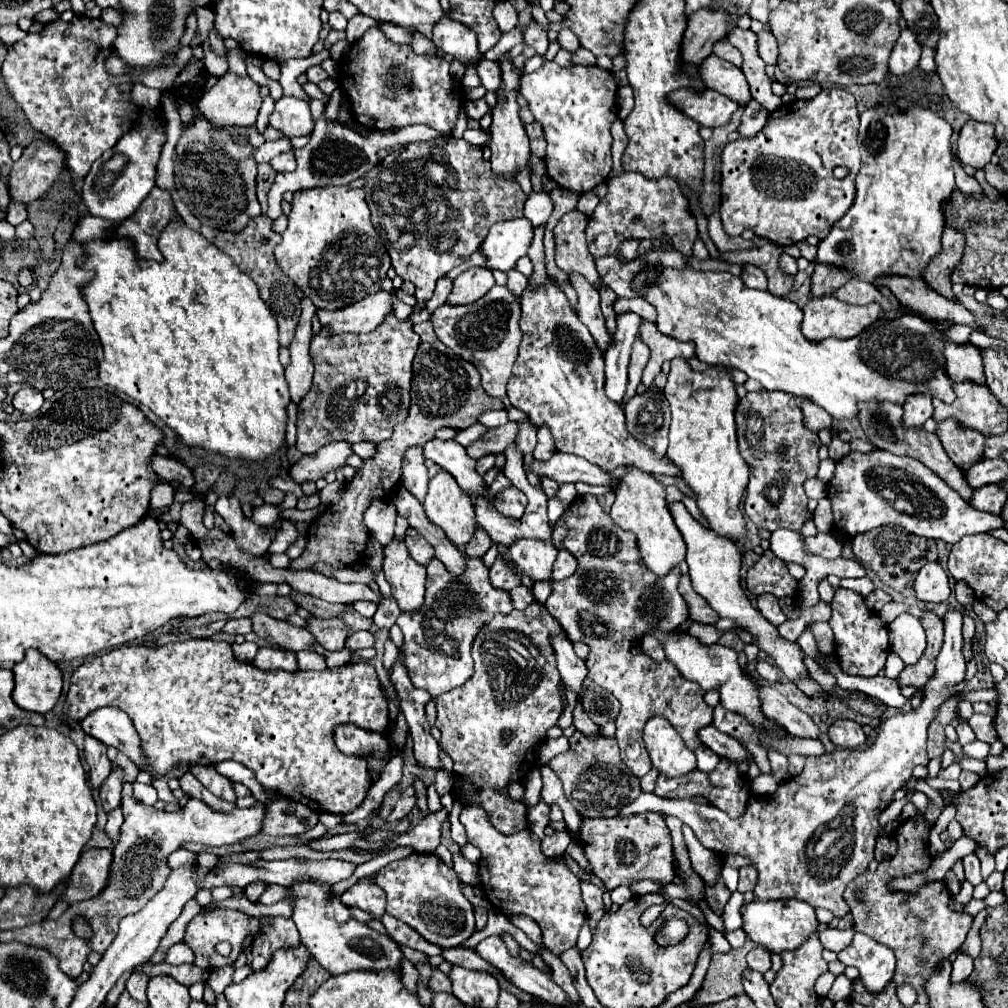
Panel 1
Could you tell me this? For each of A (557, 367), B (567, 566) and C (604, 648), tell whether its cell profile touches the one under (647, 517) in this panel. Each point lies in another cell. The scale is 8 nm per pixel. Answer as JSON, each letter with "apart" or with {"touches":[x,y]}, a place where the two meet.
{"A":{"touches":[639,468]},"B":"apart","C":{"touches":[638,547]}}

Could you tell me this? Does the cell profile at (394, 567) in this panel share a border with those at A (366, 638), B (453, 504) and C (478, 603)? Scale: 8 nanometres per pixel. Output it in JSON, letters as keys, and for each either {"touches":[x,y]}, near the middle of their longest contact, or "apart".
{"A":"apart","B":"apart","C":{"touches":[423,595]}}

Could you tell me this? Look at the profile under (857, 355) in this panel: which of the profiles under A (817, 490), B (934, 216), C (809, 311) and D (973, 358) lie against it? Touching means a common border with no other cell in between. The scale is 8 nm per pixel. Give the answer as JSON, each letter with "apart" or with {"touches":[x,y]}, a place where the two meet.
{"A":"apart","B":"apart","C":{"touches":[830,336]},"D":{"touches":[943,359]}}

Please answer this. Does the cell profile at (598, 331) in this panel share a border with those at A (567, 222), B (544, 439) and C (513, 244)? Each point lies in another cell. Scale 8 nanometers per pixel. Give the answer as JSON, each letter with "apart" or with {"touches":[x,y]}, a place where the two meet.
{"A":{"touches":[583,276]},"B":"apart","C":"apart"}

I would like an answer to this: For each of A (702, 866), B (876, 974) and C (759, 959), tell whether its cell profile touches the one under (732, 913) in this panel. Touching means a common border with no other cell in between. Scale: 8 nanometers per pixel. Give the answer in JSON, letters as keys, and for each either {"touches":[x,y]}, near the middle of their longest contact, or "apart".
{"A":"apart","B":"apart","C":"apart"}

